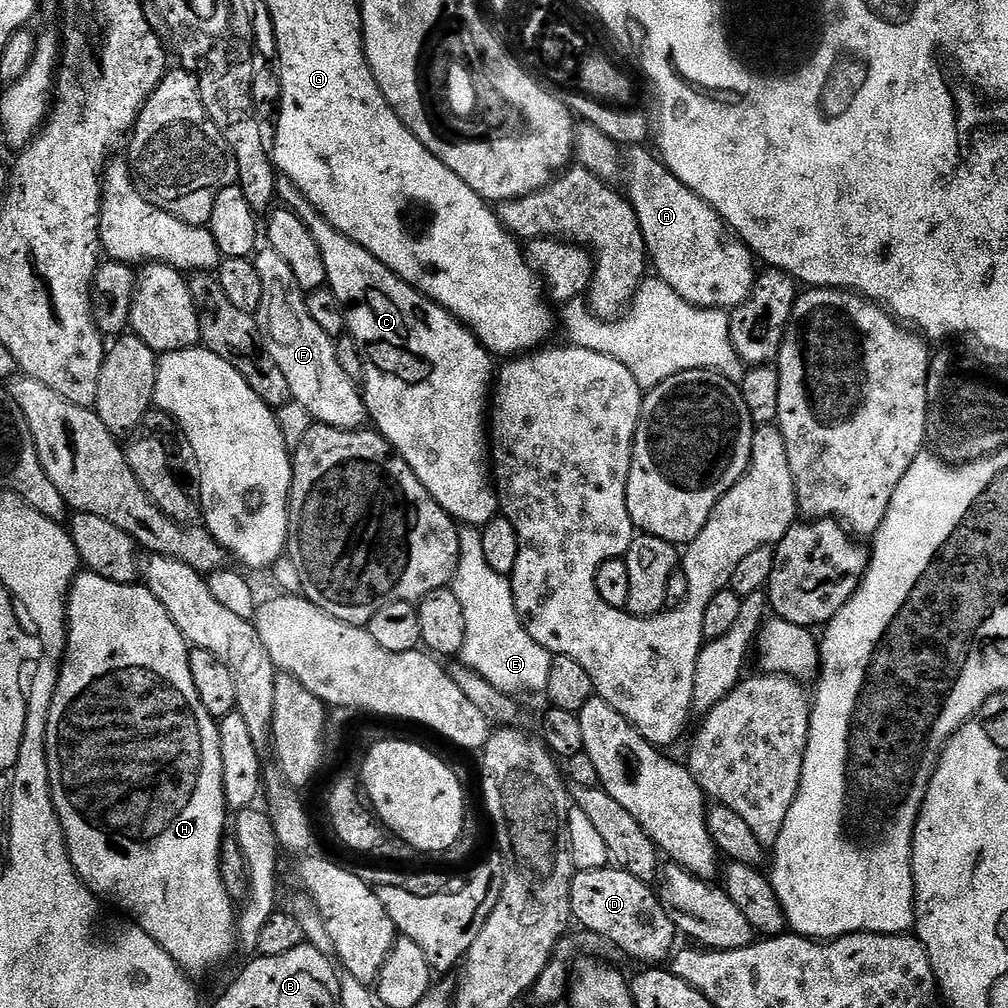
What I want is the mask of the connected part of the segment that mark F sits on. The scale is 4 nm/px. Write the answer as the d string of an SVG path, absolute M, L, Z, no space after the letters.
M267 246L255 253L254 263L258 278L262 278L262 302L255 307L254 315L264 339L263 351L267 359L273 360L278 370L286 374L289 397L306 406L313 421L335 428L363 429L364 419L367 421L370 416L365 397L362 392L360 397L357 381L351 380L346 370L338 366L333 337L324 333L322 326L310 318L308 301L294 278L294 270L290 270L285 260Z

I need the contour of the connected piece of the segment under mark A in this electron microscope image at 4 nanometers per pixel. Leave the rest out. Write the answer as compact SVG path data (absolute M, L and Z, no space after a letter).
M644 146L629 147L627 152L628 157L624 156L622 160L623 175L626 181L628 180L626 198L636 211L651 267L656 267L655 275L670 285L683 300L699 308L736 310L747 304L758 275L753 251L732 232L724 219L699 194L690 191L687 185L671 172L663 160L653 153L652 157Z

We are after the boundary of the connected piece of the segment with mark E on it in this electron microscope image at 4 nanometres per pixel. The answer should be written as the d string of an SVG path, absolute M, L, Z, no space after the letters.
M479 527L460 528L460 561L450 587L464 615L464 645L460 648L464 668L508 696L519 697L519 692L543 693L548 687L553 655L534 642L524 628L514 602L511 579L486 563Z

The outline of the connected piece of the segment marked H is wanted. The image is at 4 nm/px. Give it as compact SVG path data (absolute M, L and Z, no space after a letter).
M84 570L76 576L72 581L71 591L66 597L66 645L65 653L62 657L60 666L60 677L56 683L54 694L47 701L48 717L44 725L44 745L42 751L46 761L46 777L52 783L52 804L56 816L60 820L60 829L64 831L64 843L68 846L68 856L72 860L72 866L76 869L81 880L84 881L86 887L93 892L101 901L113 900L116 904L121 904L124 908L129 908L132 911L132 916L140 931L150 934L150 938L159 947L165 950L176 959L176 963L180 965L183 971L189 974L200 972L203 968L208 968L211 964L216 964L219 960L224 960L232 952L232 928L234 932L234 916L232 920L232 900L228 897L228 888L224 885L224 876L220 873L220 843L224 840L224 812L226 813L226 805L224 803L224 788L208 788L208 720L211 714L206 710L206 706L202 706L202 702L198 698L198 690L194 690L194 678L190 674L190 662L188 661L188 653L190 645L184 636L178 630L178 626L174 626L174 622L170 618L170 614L166 614L166 606L162 606L162 602L158 602L158 598L154 598L154 594L143 583L135 582L123 584L122 582L111 581L110 578L99 576L97 573L89 570Z

